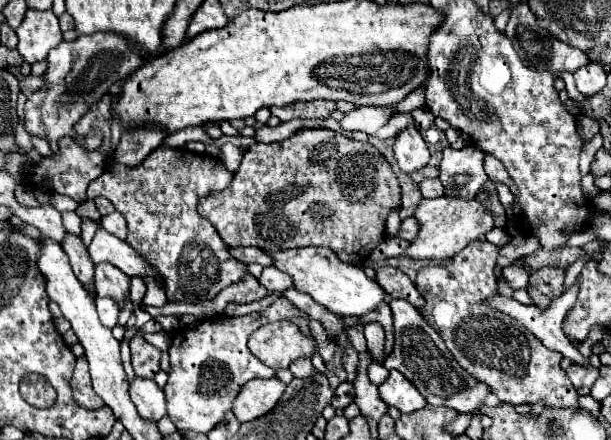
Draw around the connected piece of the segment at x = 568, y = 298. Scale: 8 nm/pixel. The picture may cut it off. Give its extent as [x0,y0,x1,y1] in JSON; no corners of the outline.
[484,281,590,365]

